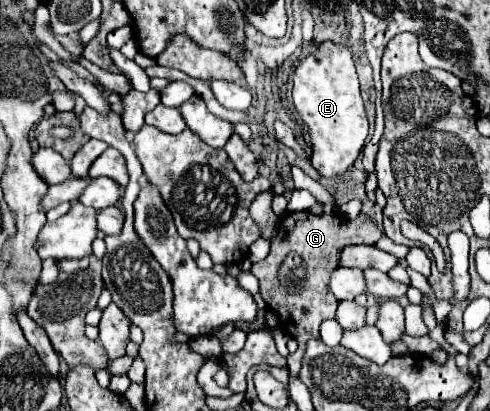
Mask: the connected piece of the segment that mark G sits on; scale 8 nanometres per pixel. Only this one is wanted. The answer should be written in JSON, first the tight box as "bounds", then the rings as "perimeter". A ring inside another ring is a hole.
{"bounds":[251,211,383,375],"perimeter":[[[301,211],[301,213],[289,213],[287,217],[281,219],[279,229],[277,229],[277,241],[271,243],[271,251],[269,255],[255,263],[251,267],[251,273],[259,279],[261,285],[261,297],[265,299],[267,307],[271,307],[271,311],[277,311],[279,315],[279,327],[283,327],[285,333],[289,333],[291,337],[295,337],[299,341],[299,349],[297,353],[289,355],[289,371],[293,375],[299,373],[299,365],[305,353],[305,345],[311,337],[319,337],[319,325],[325,319],[335,319],[335,311],[339,301],[335,299],[335,295],[329,291],[329,277],[331,273],[339,267],[339,259],[341,259],[341,251],[347,245],[355,245],[355,243],[367,243],[373,245],[379,237],[383,235],[383,231],[379,231],[379,227],[373,223],[373,219],[365,213],[359,213],[355,219],[347,219],[341,213],[335,215],[313,215],[309,211]],[[289,253],[299,253],[305,259],[305,289],[299,295],[289,295],[277,279],[277,271],[279,263],[289,255]]]}

